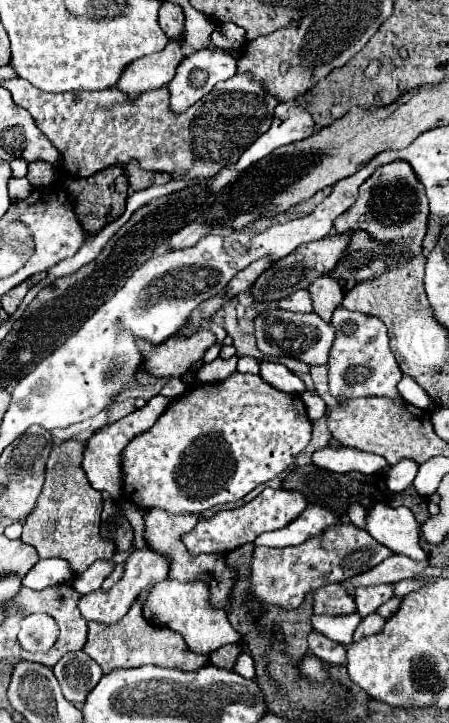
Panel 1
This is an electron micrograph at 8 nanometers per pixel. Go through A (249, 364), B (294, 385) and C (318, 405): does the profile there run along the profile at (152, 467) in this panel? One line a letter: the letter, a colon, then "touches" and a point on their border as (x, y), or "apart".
A: touches (248, 372)
B: touches (275, 387)
C: touches (305, 407)

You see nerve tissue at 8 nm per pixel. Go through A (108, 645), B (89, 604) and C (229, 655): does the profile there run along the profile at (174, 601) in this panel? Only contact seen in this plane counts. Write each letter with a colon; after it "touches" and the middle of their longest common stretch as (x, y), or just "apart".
A: touches (168, 627)
B: touches (160, 581)
C: touches (224, 645)

